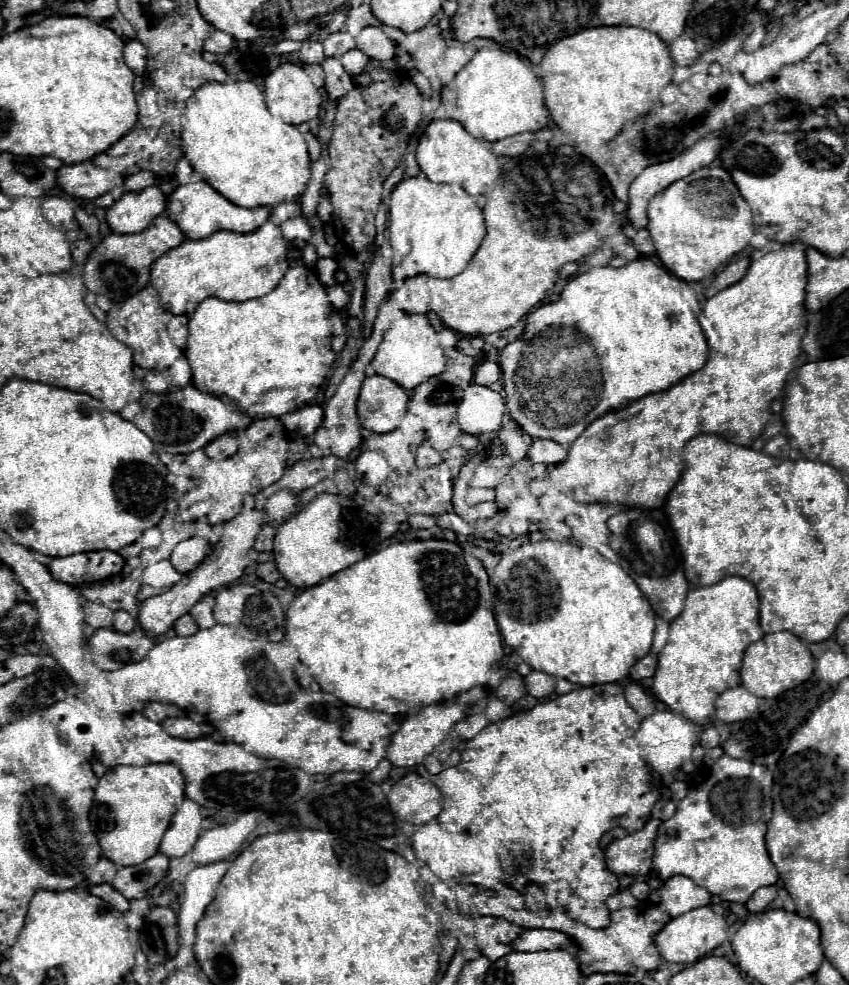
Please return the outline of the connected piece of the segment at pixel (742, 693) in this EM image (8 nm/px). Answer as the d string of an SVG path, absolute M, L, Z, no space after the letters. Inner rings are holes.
M743 686L725 690L715 702L715 716L725 724L741 722L749 718L755 710L757 710L757 698Z

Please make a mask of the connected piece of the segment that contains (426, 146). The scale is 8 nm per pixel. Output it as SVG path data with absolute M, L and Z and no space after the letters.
M443 118L433 120L419 140L415 150L415 160L421 172L433 182L453 182L459 184L467 194L485 194L499 178L499 162L491 144L473 138L459 120Z

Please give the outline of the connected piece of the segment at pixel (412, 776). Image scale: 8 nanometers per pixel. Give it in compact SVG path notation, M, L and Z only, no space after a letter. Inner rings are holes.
M407 772L387 794L397 816L413 826L423 826L437 818L445 806L445 798L435 784L417 772Z

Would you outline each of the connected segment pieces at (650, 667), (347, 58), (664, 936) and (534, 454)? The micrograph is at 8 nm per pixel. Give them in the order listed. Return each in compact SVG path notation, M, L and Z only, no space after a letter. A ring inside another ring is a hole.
M653 652L641 656L641 660L637 660L637 664L633 664L631 668L631 678L633 680L641 680L641 678L647 678L647 676L653 676L657 668L657 656Z
M353 48L353 50L345 52L339 60L341 60L343 68L345 68L351 76L359 76L359 74L363 74L363 66L365 66L365 62L367 62L367 56L365 56L361 50Z
M709 906L689 910L665 924L665 928L657 934L657 950L661 958L669 964L689 964L697 962L701 956L711 954L727 936L728 925L724 916L715 914Z
M535 438L533 444L529 446L529 452L527 452L527 458L537 464L537 462L543 462L543 464L559 464L565 460L565 454L567 454L567 448L557 444L555 440L549 440L549 438Z

